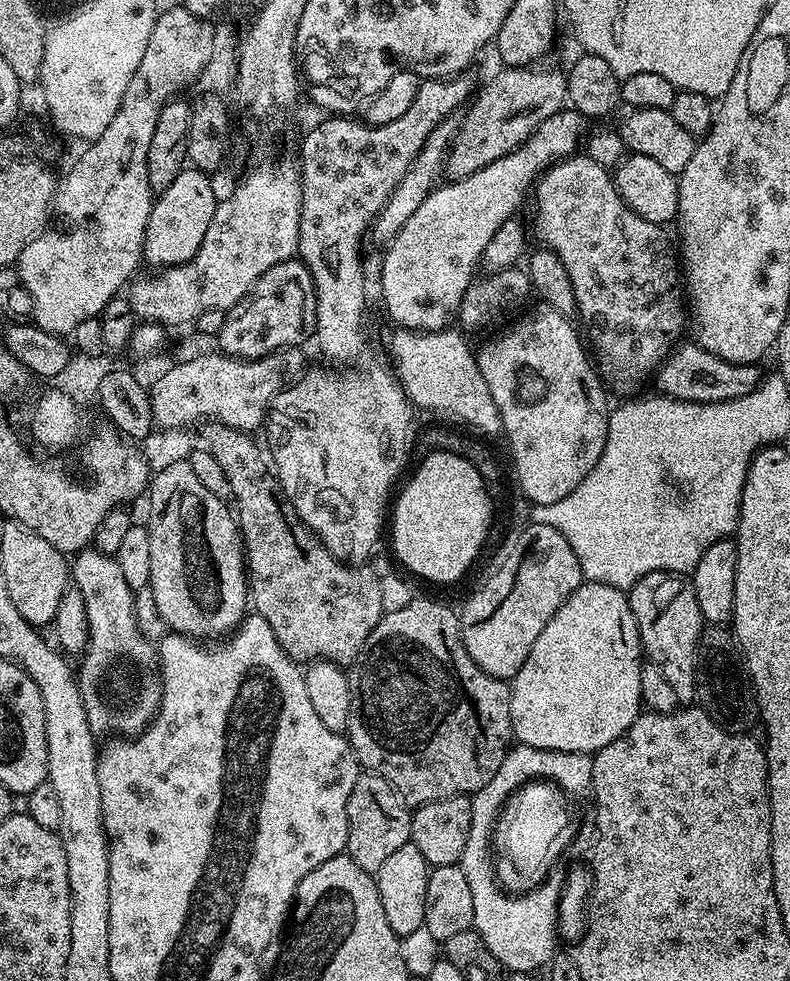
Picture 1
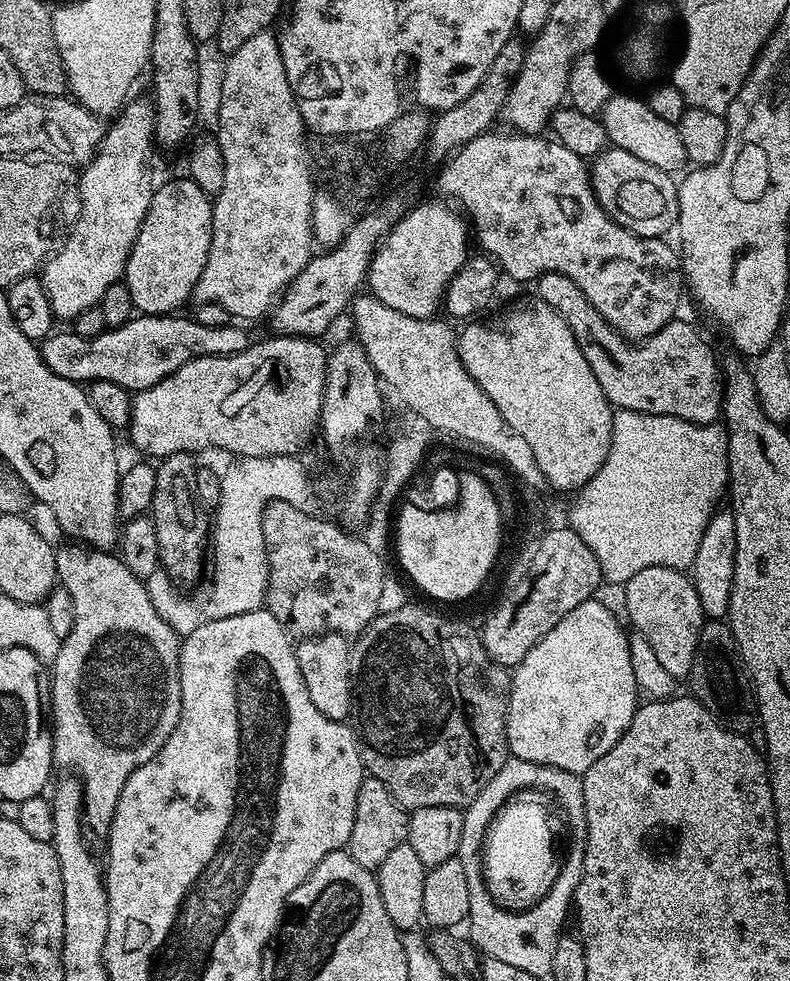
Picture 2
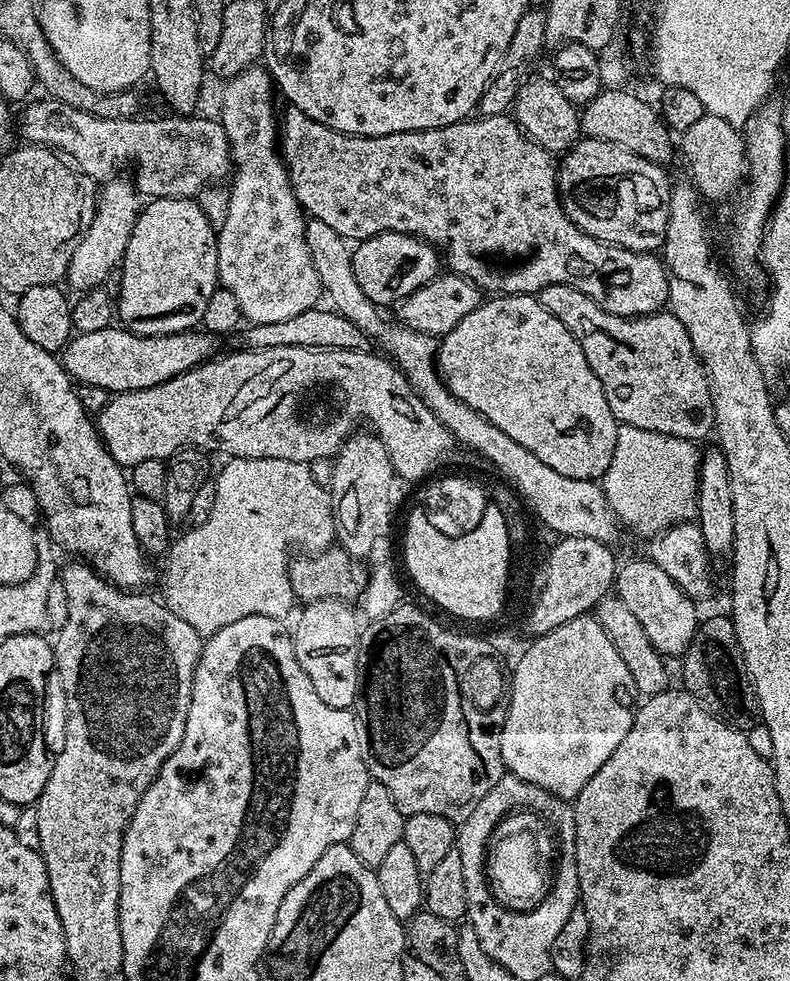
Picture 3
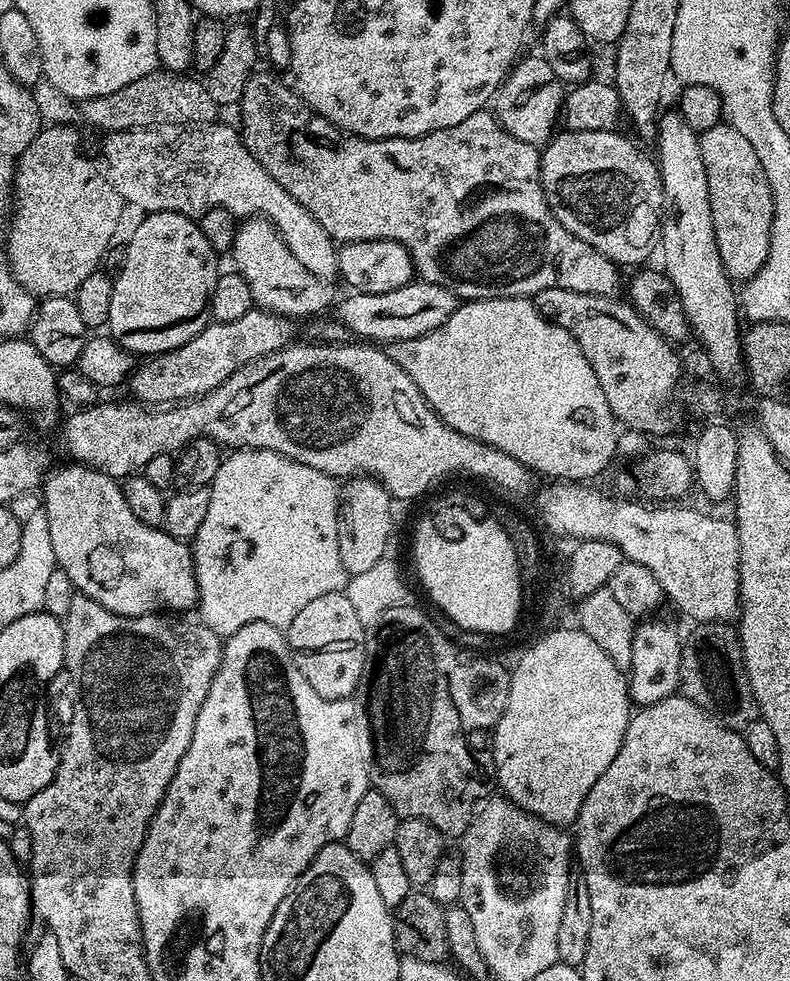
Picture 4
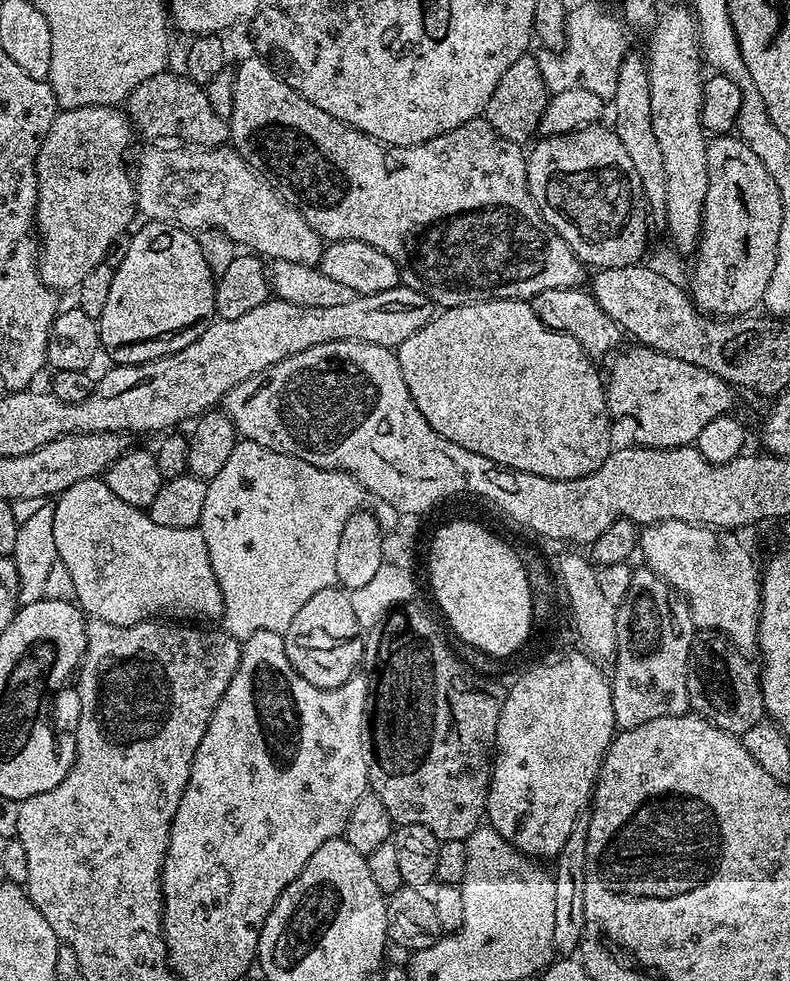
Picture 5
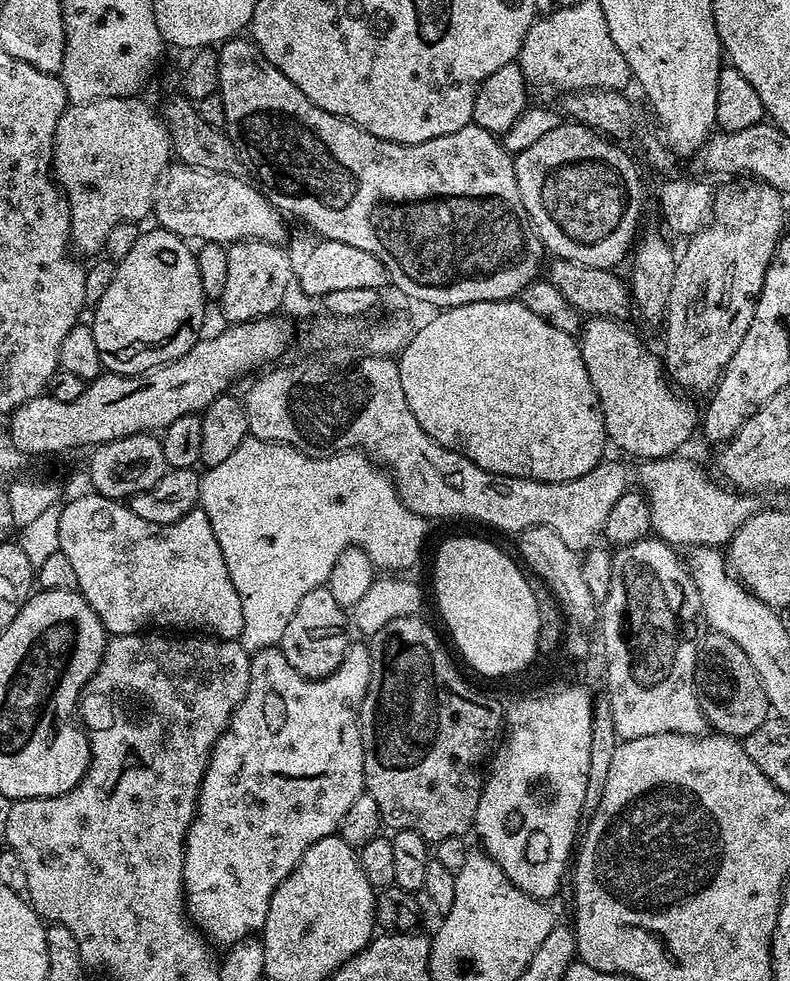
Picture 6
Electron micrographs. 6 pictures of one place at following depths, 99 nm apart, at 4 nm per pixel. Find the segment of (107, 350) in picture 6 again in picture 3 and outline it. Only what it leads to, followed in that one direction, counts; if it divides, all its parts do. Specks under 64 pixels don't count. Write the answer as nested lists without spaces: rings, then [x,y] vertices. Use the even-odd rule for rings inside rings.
[[[149,199],[134,222],[122,261],[122,290],[118,320],[136,335],[178,334],[200,324],[210,294],[218,287],[217,229],[202,214],[195,199]]]

